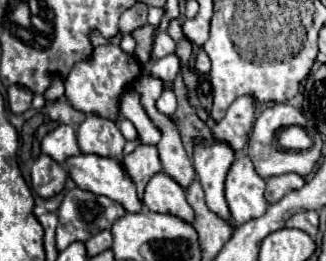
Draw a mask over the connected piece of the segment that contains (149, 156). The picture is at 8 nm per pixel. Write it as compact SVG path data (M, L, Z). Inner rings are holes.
M139 145L131 155L123 157L123 167L127 171L127 175L131 177L131 181L137 187L137 195L139 199L145 193L145 183L149 183L149 179L153 175L157 175L157 171L161 171L161 161L157 155L157 147L151 145Z

